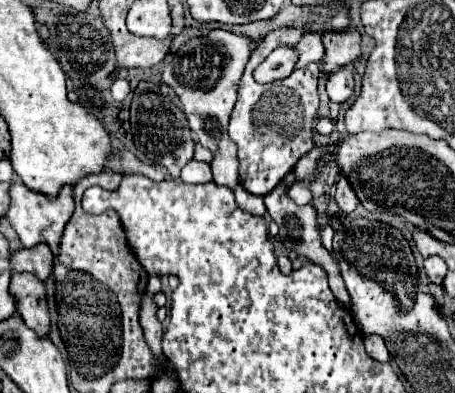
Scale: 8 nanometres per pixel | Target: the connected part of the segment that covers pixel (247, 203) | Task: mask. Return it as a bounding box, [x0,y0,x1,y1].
[234,187,267,216]

